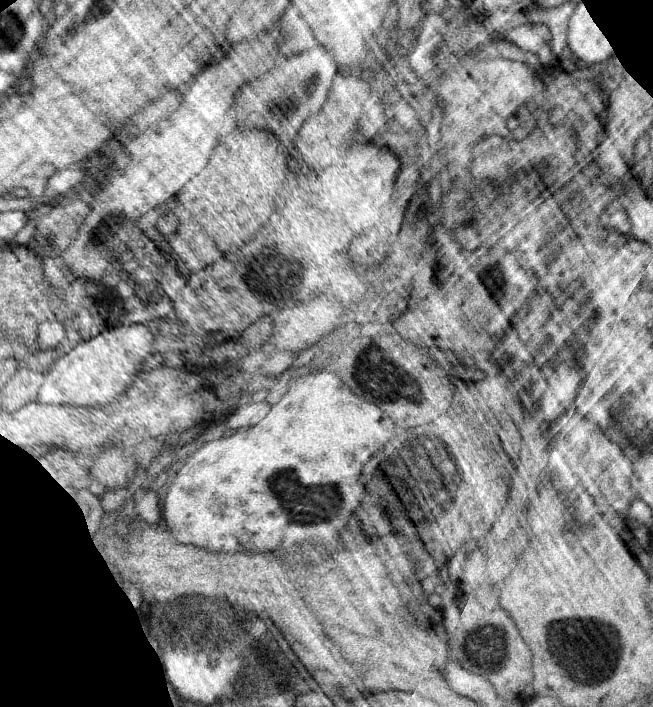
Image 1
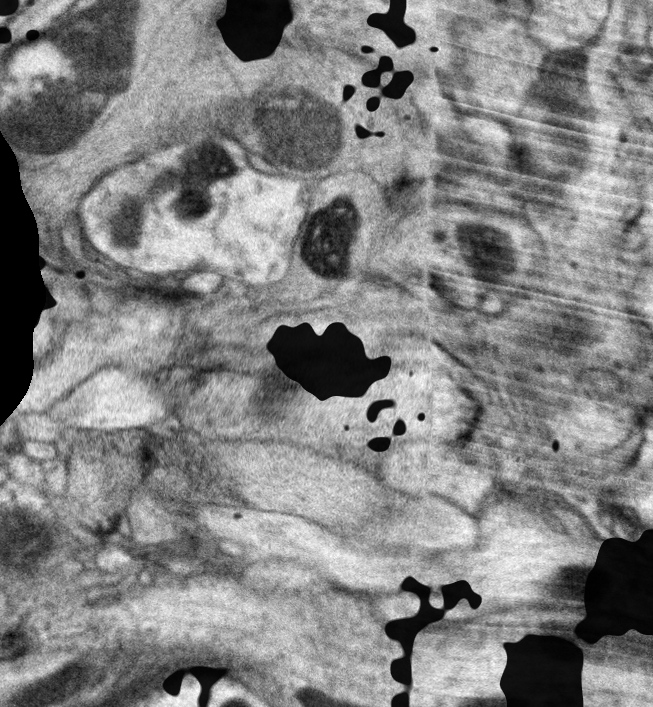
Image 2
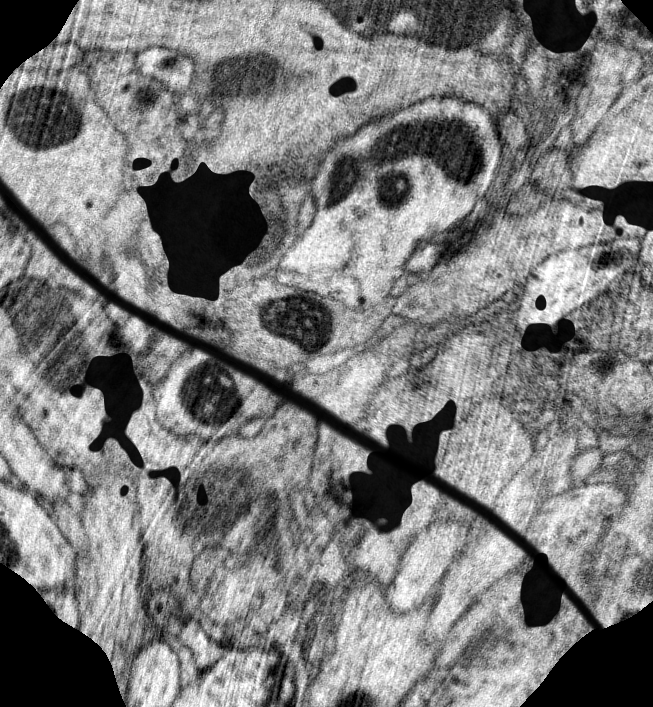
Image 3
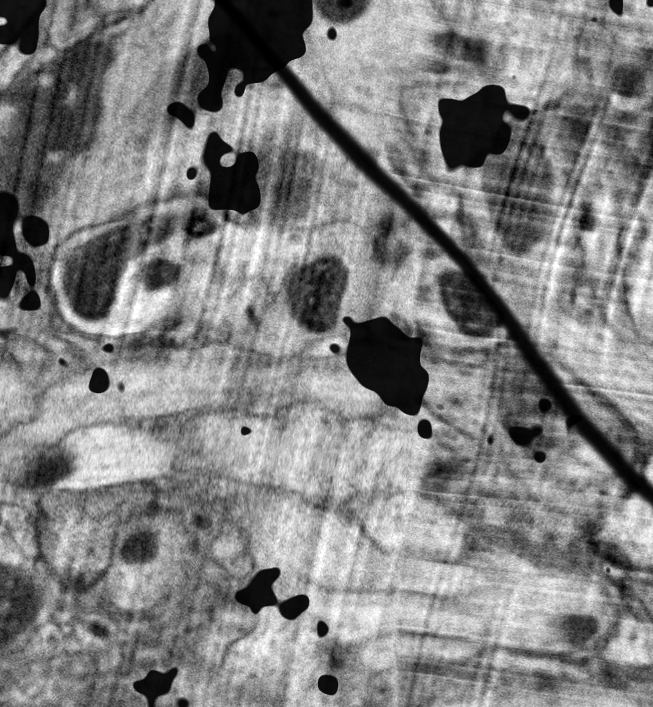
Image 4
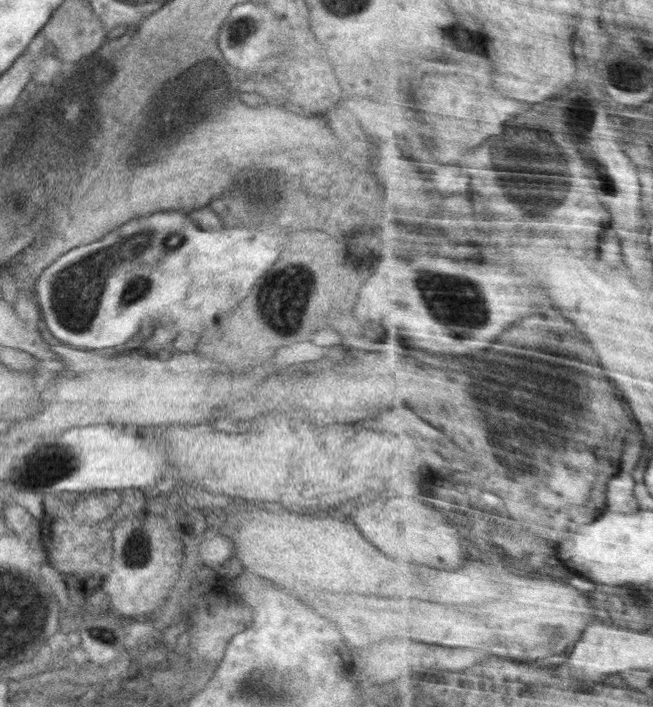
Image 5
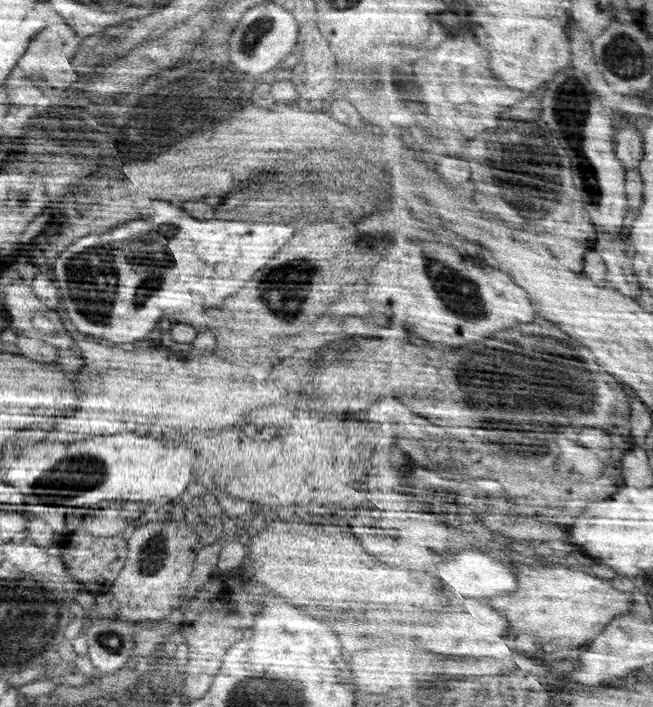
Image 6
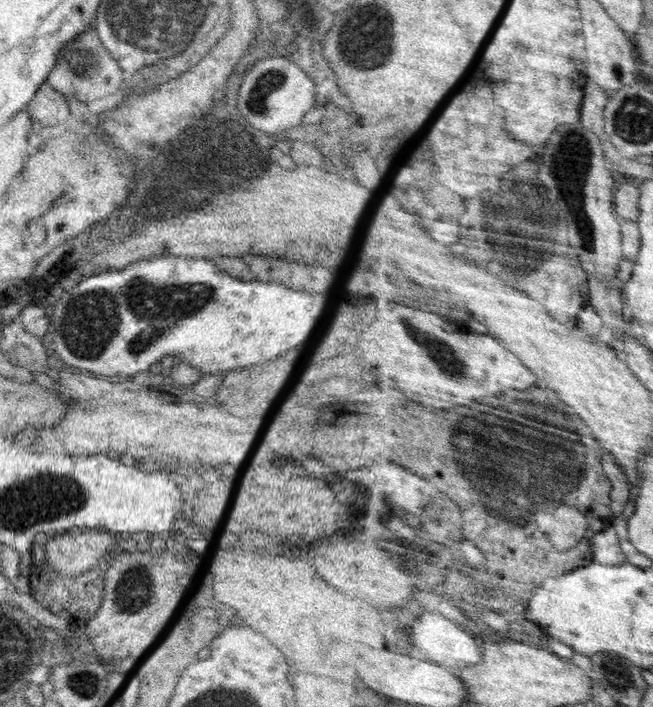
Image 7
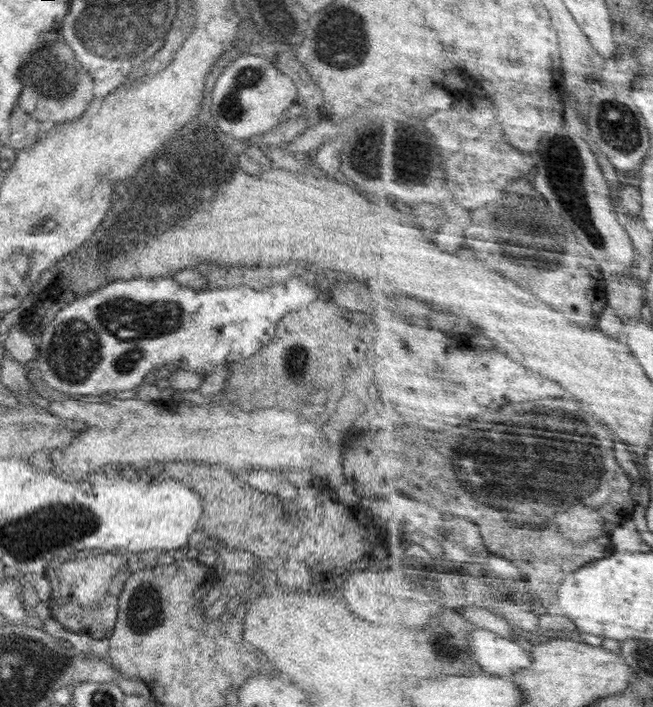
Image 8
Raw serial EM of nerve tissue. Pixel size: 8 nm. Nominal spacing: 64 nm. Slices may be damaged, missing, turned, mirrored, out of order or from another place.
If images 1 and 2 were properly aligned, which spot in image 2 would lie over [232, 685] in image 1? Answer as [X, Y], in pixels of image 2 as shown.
[51, 45]

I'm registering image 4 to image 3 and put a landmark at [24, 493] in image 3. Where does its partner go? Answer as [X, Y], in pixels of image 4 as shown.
[627, 273]

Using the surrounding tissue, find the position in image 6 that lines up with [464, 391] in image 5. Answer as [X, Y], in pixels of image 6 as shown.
[456, 379]

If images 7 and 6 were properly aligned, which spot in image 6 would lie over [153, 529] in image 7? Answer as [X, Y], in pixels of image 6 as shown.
[176, 494]

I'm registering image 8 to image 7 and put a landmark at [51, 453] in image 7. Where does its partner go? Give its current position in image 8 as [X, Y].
[54, 484]

